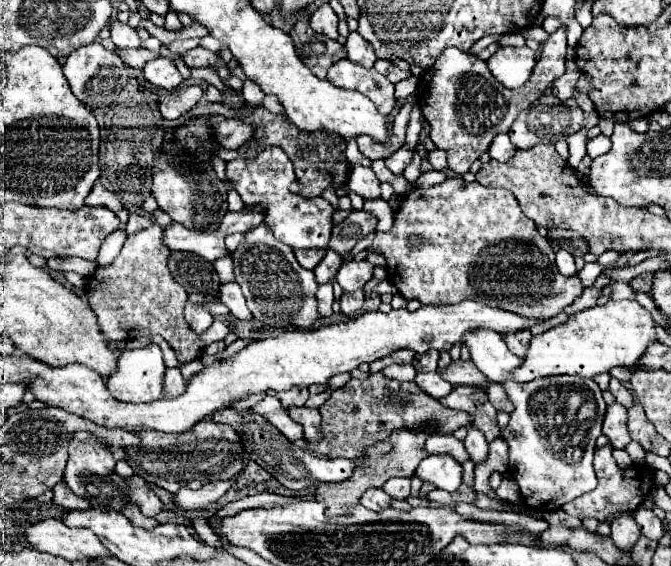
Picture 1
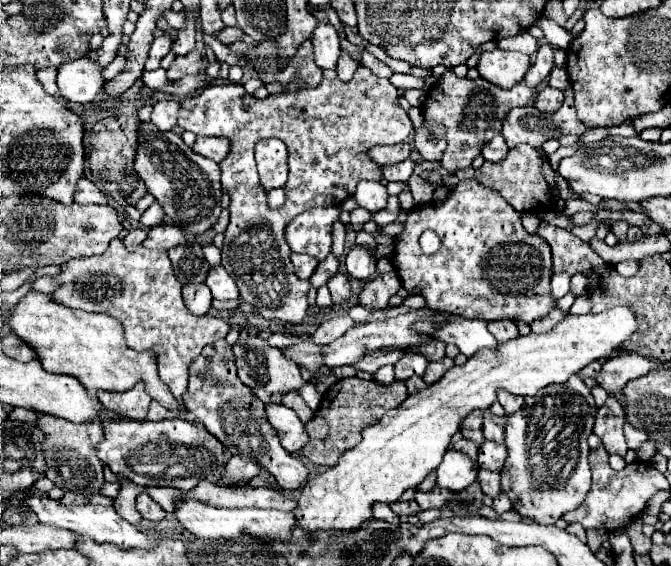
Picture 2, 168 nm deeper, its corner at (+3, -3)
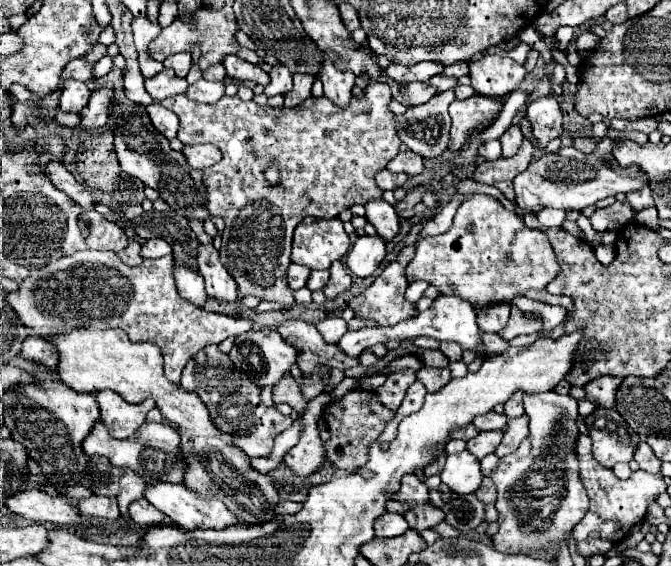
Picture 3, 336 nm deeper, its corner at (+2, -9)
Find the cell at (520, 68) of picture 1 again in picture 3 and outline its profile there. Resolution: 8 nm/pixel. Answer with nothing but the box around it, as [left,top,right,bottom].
[469,55,525,97]

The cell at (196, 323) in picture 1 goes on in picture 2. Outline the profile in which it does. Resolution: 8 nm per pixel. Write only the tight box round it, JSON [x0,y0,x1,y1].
[182,285,212,315]

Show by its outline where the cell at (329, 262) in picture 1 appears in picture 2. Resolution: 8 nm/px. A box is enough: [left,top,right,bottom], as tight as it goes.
[310,253,340,289]

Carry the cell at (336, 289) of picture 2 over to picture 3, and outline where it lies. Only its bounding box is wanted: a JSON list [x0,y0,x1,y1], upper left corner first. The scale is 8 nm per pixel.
[323,261,351,299]

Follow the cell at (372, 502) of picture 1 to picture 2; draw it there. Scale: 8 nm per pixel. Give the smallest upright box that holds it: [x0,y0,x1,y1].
[372,503,400,523]

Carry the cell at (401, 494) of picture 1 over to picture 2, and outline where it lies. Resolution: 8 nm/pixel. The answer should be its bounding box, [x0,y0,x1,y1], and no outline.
[390,501,420,515]

